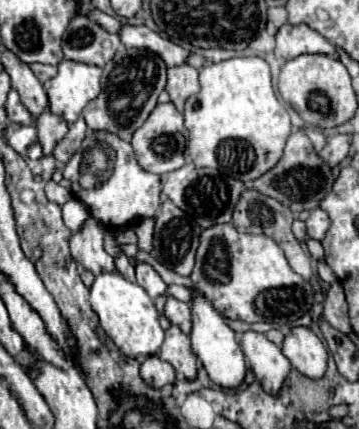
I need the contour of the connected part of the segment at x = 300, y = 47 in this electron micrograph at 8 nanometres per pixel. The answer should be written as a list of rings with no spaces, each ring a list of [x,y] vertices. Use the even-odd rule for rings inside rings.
[[[287,22],[277,30],[275,56],[281,60],[289,60],[297,54],[333,54],[337,58],[335,46],[327,38],[305,24],[293,26]]]

